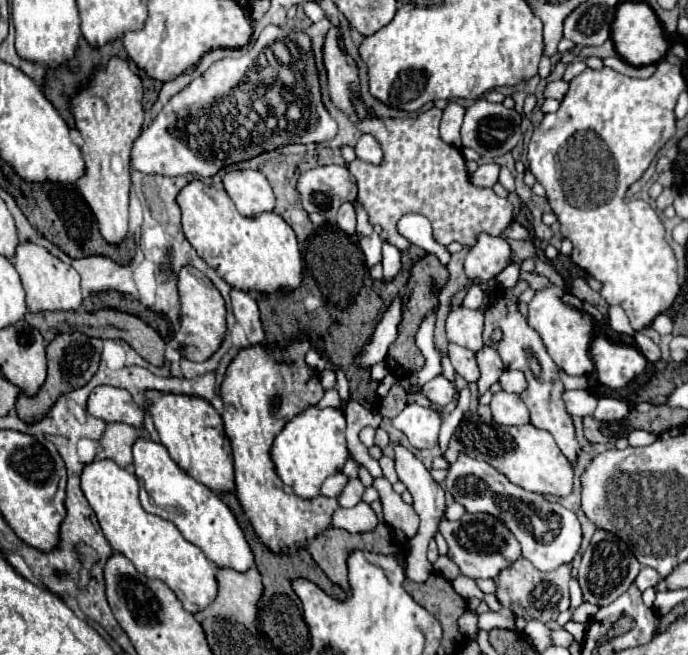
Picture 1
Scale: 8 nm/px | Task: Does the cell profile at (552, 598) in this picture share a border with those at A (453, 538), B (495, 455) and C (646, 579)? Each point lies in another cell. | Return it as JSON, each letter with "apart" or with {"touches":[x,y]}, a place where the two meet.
{"A":{"touches":[507,567]},"B":"apart","C":"apart"}

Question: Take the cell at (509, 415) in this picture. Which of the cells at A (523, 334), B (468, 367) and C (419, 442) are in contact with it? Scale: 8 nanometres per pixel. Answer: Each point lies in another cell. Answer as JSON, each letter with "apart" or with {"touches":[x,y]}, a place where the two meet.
{"A":{"touches":[527,408]},"B":"apart","C":"apart"}

